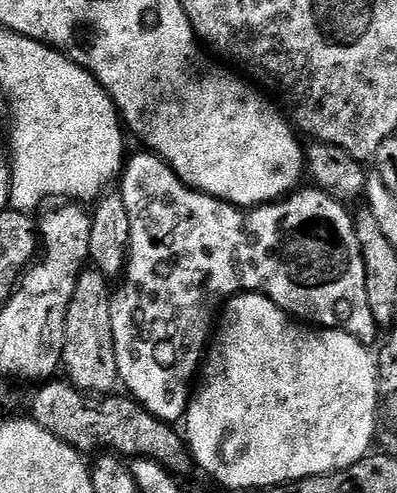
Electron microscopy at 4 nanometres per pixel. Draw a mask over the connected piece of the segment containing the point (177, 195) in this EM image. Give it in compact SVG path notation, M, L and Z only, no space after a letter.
M147 149L141 152L141 155L136 155L133 159L131 156L127 160L122 178L118 183L118 193L124 198L126 213L130 213L130 249L128 250L128 265L122 276L124 288L117 295L115 292L111 296L112 328L114 329L114 353L118 357L120 383L122 387L125 387L123 390L137 403L144 406L151 415L158 417L164 423L173 425L179 424L187 416L190 384L201 370L202 360L205 358L206 348L209 346L210 336L214 331L214 320L222 304L231 299L233 295L245 293L265 295L270 301L274 301L274 305L278 305L297 321L329 331L344 331L360 343L372 345L378 334L378 328L374 321L374 313L370 313L370 301L366 301L366 265L362 261L362 249L358 245L356 224L345 204L330 197L325 191L308 185L308 188L305 186L303 189L297 189L291 195L277 199L275 203L265 203L262 207L251 209L235 207L233 203L203 195L200 191L185 185L159 155Z

